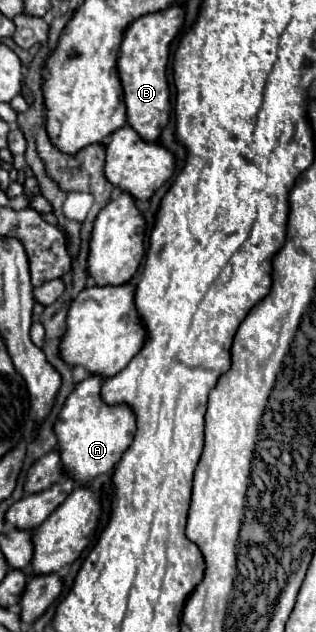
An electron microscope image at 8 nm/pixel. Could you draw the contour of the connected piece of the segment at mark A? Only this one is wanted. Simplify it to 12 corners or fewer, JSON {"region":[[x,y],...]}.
{"region":[[97,373],[55,423],[75,481],[109,473],[135,437],[133,409],[107,405]]}

